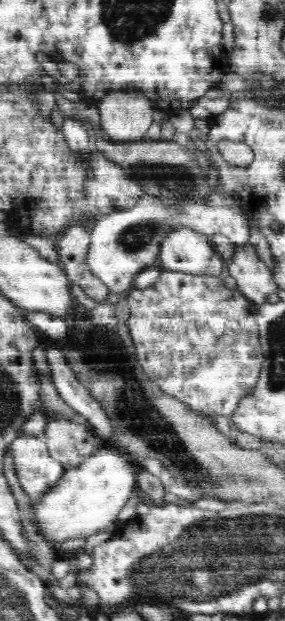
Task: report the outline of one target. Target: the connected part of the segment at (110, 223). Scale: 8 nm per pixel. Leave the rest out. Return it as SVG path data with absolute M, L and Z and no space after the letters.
M210 191L210 196L199 201L186 199L183 203L170 204L160 197L144 194L131 208L114 211L96 218L91 230L87 268L112 292L126 293L131 290L135 276L148 267L153 267L159 257L160 244L174 228L185 226L209 238L223 234L237 246L248 245L250 228L234 194Z

